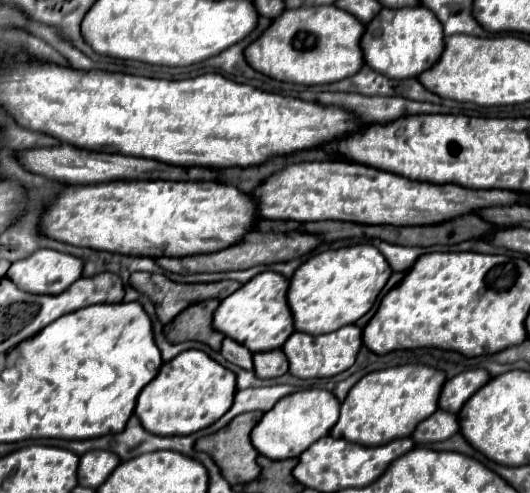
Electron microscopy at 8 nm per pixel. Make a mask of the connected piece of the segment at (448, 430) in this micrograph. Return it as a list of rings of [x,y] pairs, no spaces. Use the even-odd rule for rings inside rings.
[[[438,409],[432,417],[428,417],[426,421],[422,421],[414,429],[412,439],[418,445],[420,443],[436,443],[436,441],[450,439],[454,433],[458,433],[458,419],[456,419],[456,415]]]

